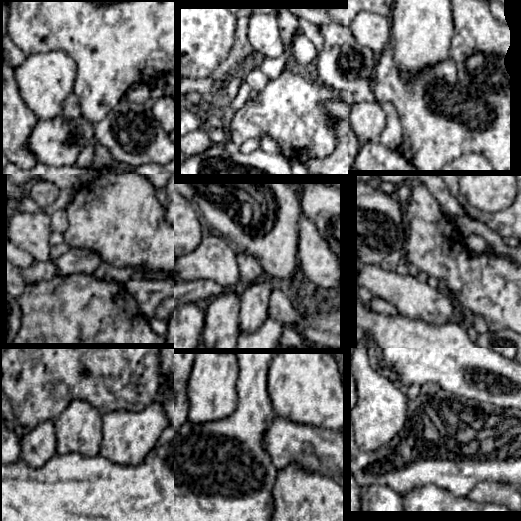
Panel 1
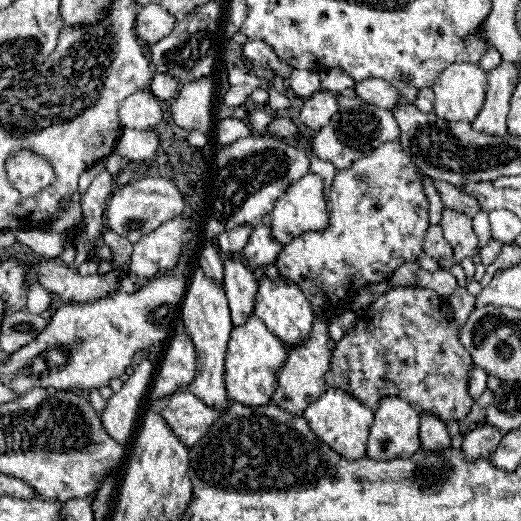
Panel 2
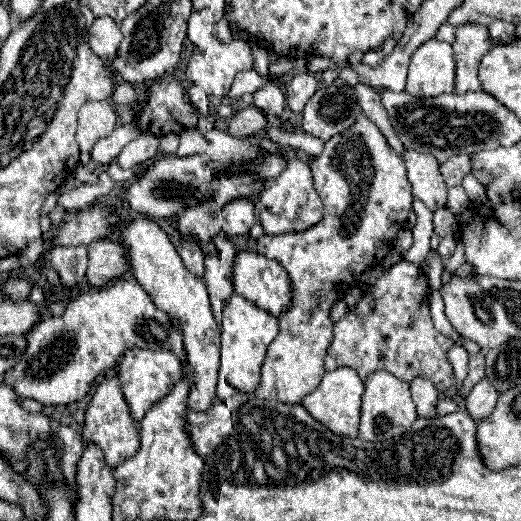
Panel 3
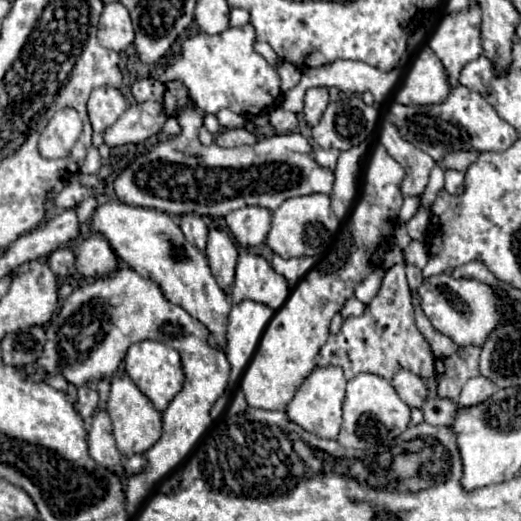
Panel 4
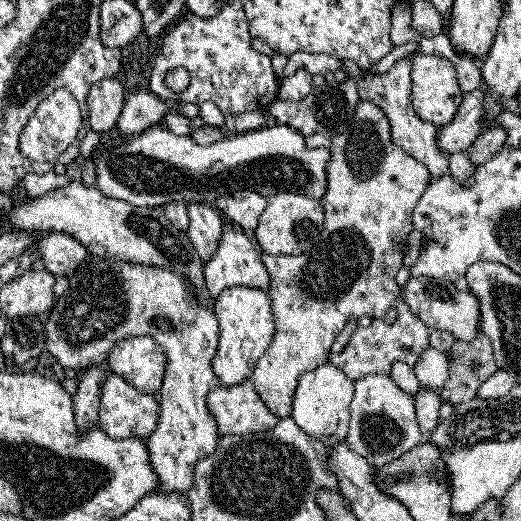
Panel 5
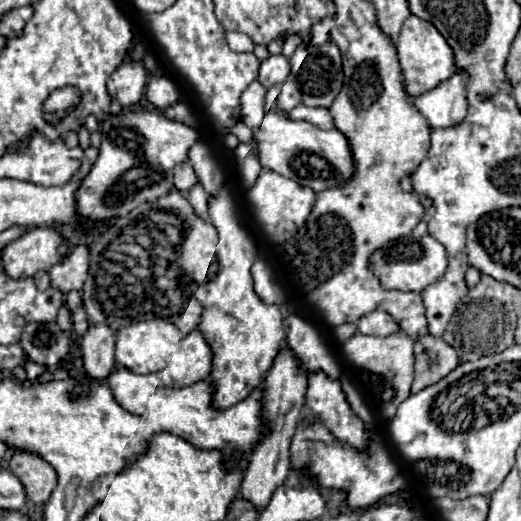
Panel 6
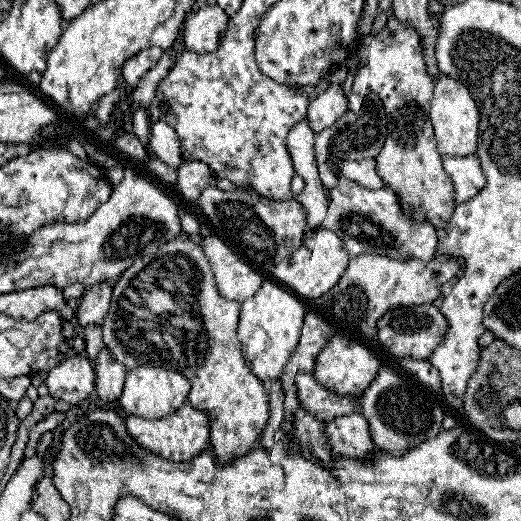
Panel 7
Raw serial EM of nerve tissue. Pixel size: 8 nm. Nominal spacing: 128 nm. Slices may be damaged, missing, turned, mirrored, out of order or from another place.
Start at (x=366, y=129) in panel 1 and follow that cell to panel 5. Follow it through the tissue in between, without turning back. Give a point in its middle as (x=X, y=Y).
(x=106, y=99)

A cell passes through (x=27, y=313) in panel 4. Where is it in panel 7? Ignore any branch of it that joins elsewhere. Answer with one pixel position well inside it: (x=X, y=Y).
(x=95, y=306)

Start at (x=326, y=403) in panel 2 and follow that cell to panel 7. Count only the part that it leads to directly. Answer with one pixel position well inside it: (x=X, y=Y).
(x=347, y=367)

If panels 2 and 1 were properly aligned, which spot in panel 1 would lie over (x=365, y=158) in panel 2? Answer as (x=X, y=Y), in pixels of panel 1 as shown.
(x=127, y=156)

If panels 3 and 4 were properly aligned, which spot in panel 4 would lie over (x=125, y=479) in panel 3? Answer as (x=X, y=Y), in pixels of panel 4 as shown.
(x=139, y=476)

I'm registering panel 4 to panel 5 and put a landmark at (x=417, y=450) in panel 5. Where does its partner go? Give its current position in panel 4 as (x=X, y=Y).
(x=408, y=445)

